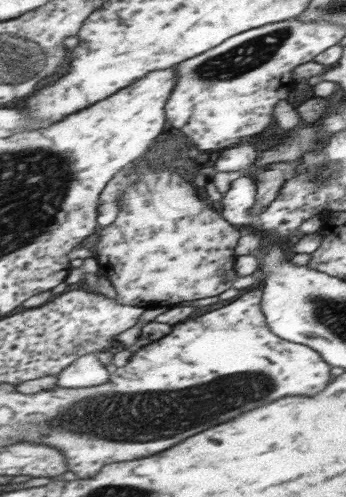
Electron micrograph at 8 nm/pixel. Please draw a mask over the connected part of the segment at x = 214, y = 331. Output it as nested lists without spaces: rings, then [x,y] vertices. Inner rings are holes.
[[[257,288],[255,290],[251,290],[246,294],[243,294],[243,297],[238,297],[231,300],[229,303],[231,305],[227,305],[227,307],[221,307],[221,309],[215,309],[215,311],[211,311],[211,313],[205,313],[205,315],[201,315],[201,317],[195,317],[195,319],[187,319],[187,321],[183,321],[183,323],[177,323],[175,327],[173,327],[173,331],[167,335],[167,337],[163,337],[163,339],[159,339],[159,341],[155,341],[155,343],[151,343],[151,345],[147,345],[147,347],[143,347],[143,351],[137,351],[135,355],[132,355],[128,362],[122,366],[118,367],[117,371],[111,373],[110,382],[105,383],[101,386],[93,387],[93,389],[101,389],[103,391],[103,395],[101,395],[101,391],[99,391],[99,395],[91,395],[91,397],[85,397],[83,401],[79,401],[80,405],[77,405],[74,409],[71,409],[68,413],[65,413],[62,417],[58,419],[53,419],[51,421],[51,435],[35,435],[33,439],[29,439],[29,441],[33,441],[33,443],[45,443],[45,445],[50,446],[51,448],[57,449],[63,453],[65,459],[67,459],[67,465],[69,465],[69,471],[76,473],[76,475],[81,479],[89,479],[91,476],[97,476],[99,471],[103,470],[106,465],[117,462],[125,462],[125,461],[133,461],[143,459],[143,457],[149,457],[149,455],[153,455],[153,453],[161,453],[161,451],[165,451],[165,449],[169,449],[169,447],[173,447],[173,445],[177,445],[177,443],[183,443],[187,437],[191,437],[191,435],[197,435],[197,433],[201,433],[201,431],[205,431],[205,429],[209,429],[209,427],[215,427],[215,425],[219,425],[219,423],[225,423],[225,421],[229,421],[229,419],[233,419],[233,417],[237,417],[237,415],[231,415],[231,413],[245,413],[245,411],[251,411],[251,409],[255,409],[255,407],[261,407],[261,405],[267,405],[267,403],[271,403],[273,399],[277,399],[277,397],[285,397],[285,395],[313,395],[313,393],[319,393],[327,383],[329,383],[329,365],[327,365],[326,360],[322,359],[322,356],[319,355],[317,351],[315,351],[311,347],[307,347],[301,343],[291,343],[287,340],[281,339],[279,336],[275,335],[274,332],[271,331],[270,324],[267,321],[267,317],[265,313],[263,313],[263,290]]]

